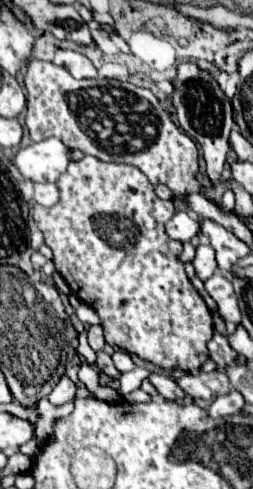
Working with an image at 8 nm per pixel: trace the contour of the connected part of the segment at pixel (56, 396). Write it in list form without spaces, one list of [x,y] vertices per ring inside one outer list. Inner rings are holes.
[[[63,376],[53,388],[53,392],[49,394],[49,402],[55,406],[63,406],[75,398],[75,392],[77,392],[77,386],[67,376]]]

